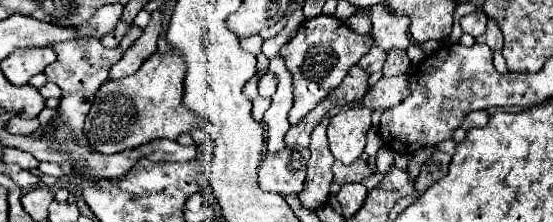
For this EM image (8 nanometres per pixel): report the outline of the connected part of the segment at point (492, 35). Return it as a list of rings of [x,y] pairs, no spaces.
[[[488,17],[488,29],[482,37],[476,39],[476,43],[486,43],[490,49],[502,49],[502,33],[496,21],[492,21],[492,17]]]

